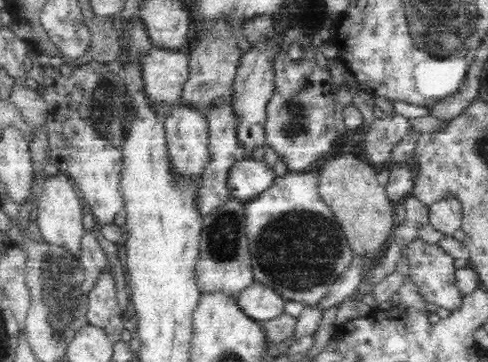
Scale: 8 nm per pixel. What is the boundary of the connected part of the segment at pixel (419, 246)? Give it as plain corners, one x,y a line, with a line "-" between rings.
415,238
407,244
406,257
410,264
409,276
411,281
427,302
437,304
451,313
461,308
464,294
454,285
453,271
455,266
451,255
439,249
435,243
429,244

